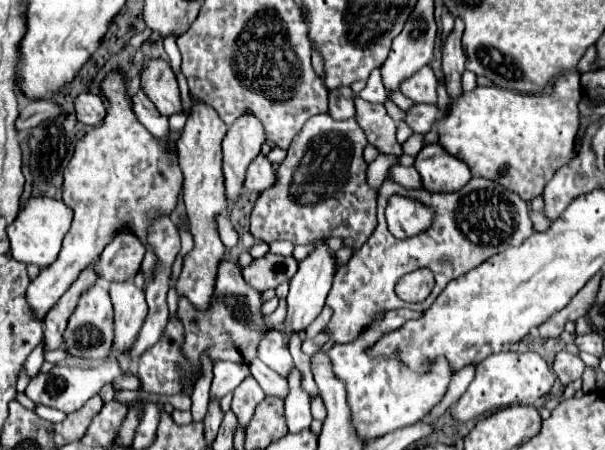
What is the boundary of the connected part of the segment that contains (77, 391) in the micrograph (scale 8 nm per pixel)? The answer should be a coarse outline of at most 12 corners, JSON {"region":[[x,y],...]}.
{"region":[[115,360],[95,368],[53,366],[25,394],[77,412],[119,376]]}

